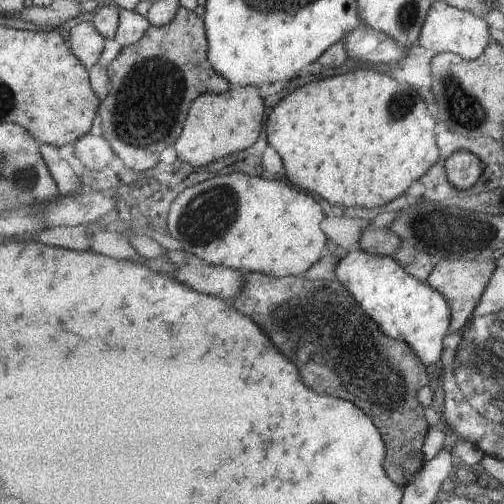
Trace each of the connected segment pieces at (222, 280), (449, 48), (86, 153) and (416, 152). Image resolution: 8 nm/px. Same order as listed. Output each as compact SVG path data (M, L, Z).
M190 258L187 262L175 266L171 272L175 272L181 282L189 284L193 290L201 294L233 298L242 290L242 271L232 268L197 262Z
M431 2L417 37L417 47L431 50L434 54L450 52L463 60L473 60L479 58L479 54L487 48L487 44L492 42L489 28L483 17L478 14L459 10L442 2Z
M86 134L72 143L75 146L75 156L89 170L103 172L117 158L113 146L105 136Z
M359 69L306 84L301 82L296 89L291 91L285 98L279 100L273 107L265 122L265 134L268 145L279 154L279 158L283 162L285 177L289 184L299 186L303 190L311 190L313 194L319 194L323 200L327 200L333 206L368 209L373 207L381 208L384 204L405 193L413 180L419 180L431 168L431 165L435 164L435 161L439 158L437 145L435 144L435 134L433 133L435 124L430 107L425 106L425 102L421 100L421 95L417 90L411 88L408 84L403 84L403 82L395 82L387 74L368 69Z

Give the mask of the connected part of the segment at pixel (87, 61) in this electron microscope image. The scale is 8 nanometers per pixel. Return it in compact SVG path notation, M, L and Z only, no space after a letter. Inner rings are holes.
M79 23L69 30L69 36L71 50L81 60L83 66L86 66L87 70L97 66L107 40L99 34L99 30L93 26L93 23Z

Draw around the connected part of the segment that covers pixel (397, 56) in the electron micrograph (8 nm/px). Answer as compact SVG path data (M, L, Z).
M363 25L345 34L342 41L347 58L354 64L399 62L408 55L401 46L395 46L395 42L385 34Z

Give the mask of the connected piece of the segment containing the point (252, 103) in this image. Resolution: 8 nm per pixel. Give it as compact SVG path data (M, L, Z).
M229 85L221 94L200 94L191 102L183 132L174 147L178 164L187 162L191 166L205 166L218 158L249 149L261 132L261 120L263 101L257 87Z

